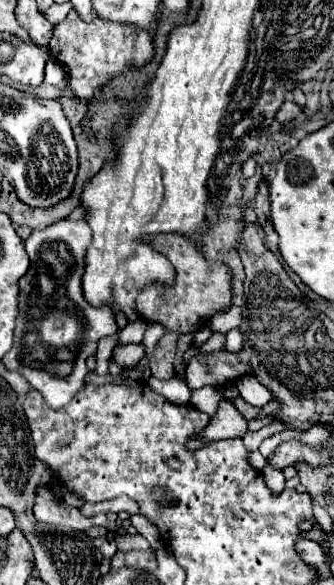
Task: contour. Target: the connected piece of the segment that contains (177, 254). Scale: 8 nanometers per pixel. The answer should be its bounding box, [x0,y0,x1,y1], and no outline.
[137,235,231,333]

